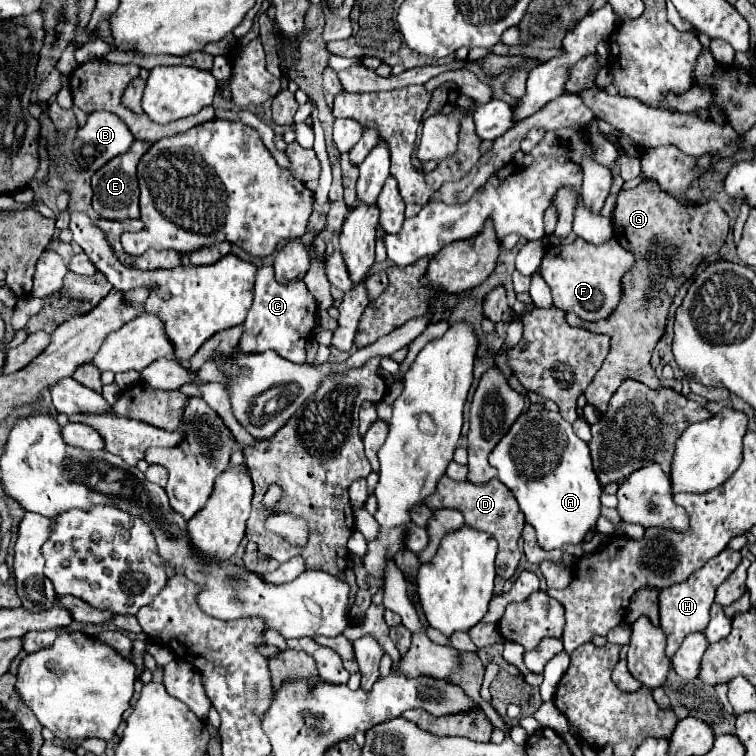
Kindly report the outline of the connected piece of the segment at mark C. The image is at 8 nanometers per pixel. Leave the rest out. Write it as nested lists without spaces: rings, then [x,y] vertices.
[[[262,266],[258,268],[254,286],[254,304],[244,320],[244,334],[238,342],[238,350],[264,352],[270,348],[276,350],[286,360],[302,364],[306,362],[306,340],[310,340],[314,334],[312,330],[316,326],[316,312],[318,312],[316,298],[310,294],[304,280],[280,284],[274,278],[274,268]]]

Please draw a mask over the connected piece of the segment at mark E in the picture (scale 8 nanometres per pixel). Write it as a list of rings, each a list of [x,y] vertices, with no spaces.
[[[136,140],[136,144],[132,144],[132,148],[126,154],[112,158],[108,164],[104,164],[104,168],[94,172],[94,176],[92,176],[92,188],[94,188],[92,206],[98,216],[108,218],[108,220],[140,218],[140,208],[138,208],[138,194],[140,192],[138,192],[138,180],[136,180],[136,164],[148,148],[150,148],[148,142]]]

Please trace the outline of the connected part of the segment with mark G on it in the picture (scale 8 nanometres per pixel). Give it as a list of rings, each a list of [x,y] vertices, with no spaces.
[[[644,180],[636,188],[620,190],[614,208],[614,234],[616,240],[636,256],[632,272],[624,276],[624,300],[612,316],[598,322],[584,322],[576,314],[566,314],[570,326],[610,336],[610,354],[584,392],[590,404],[606,412],[608,400],[624,378],[640,380],[650,388],[660,386],[660,380],[650,366],[650,356],[664,332],[664,320],[668,314],[666,306],[678,286],[694,274],[696,266],[722,248],[728,232],[728,216],[718,202],[708,200],[700,206],[682,206],[672,194],[660,190],[654,180]]]

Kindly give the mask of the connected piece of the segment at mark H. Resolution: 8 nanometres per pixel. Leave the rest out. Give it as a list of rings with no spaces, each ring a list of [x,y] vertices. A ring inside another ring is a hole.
[[[726,548],[716,558],[708,560],[706,566],[696,570],[688,580],[684,580],[680,584],[674,584],[670,588],[664,588],[660,592],[660,626],[662,626],[662,630],[666,632],[666,638],[668,638],[668,646],[666,646],[666,656],[668,658],[672,658],[676,654],[682,640],[690,632],[704,632],[704,628],[708,626],[708,620],[710,620],[708,612],[710,612],[710,606],[714,604],[718,586],[736,570],[736,566],[740,562],[742,562],[742,554]]]

